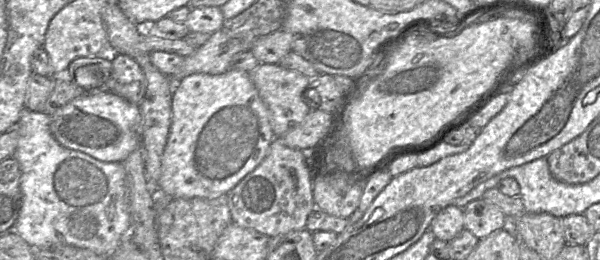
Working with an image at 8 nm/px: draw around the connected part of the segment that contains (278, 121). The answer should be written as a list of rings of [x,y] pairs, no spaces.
[[[261,63],[250,74],[252,82],[270,112],[271,127],[275,137],[287,133],[310,112],[304,93],[306,90],[309,91],[311,78],[297,71],[285,69],[279,64],[266,63]]]

